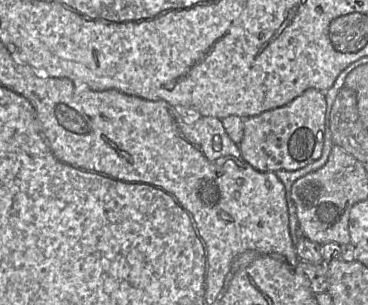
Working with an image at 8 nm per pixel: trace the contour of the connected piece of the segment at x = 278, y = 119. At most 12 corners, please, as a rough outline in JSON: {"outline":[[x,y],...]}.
{"outline":[[325,93],[243,118],[242,158],[295,171],[322,154]]}

